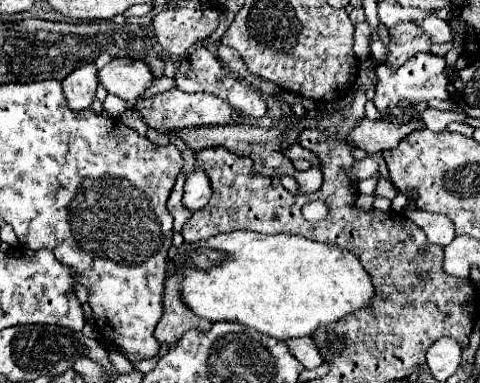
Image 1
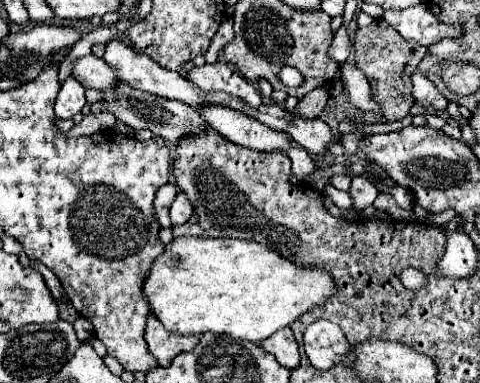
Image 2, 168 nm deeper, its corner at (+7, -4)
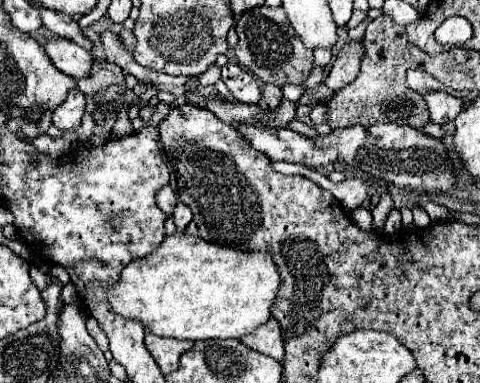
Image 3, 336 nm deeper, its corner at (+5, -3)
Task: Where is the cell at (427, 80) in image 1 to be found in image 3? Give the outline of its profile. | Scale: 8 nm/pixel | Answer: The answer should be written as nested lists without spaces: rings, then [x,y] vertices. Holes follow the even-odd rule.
[[[428,92],[424,94],[424,100],[430,110],[430,118],[438,124],[446,124],[454,120],[462,110],[462,100],[456,96],[450,96],[446,92]]]

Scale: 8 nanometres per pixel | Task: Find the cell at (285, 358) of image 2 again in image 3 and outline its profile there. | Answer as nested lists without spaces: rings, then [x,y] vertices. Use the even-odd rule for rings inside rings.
[[[270,318],[262,328],[258,328],[258,332],[252,332],[250,336],[244,336],[242,342],[266,356],[276,358],[278,362],[284,360],[284,340],[282,340],[282,332],[280,332],[280,324],[278,320]]]

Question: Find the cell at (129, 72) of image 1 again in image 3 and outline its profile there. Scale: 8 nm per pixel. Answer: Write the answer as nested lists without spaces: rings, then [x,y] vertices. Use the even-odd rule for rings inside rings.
[[[54,38],[44,46],[44,50],[50,56],[52,64],[60,72],[72,76],[74,80],[88,78],[92,74],[92,64],[94,64],[92,54],[86,48],[74,44],[72,40]]]

